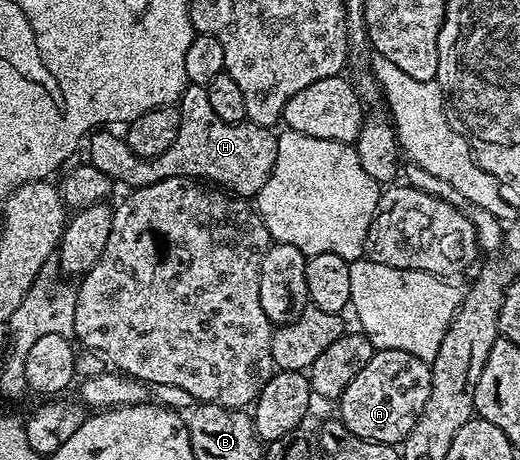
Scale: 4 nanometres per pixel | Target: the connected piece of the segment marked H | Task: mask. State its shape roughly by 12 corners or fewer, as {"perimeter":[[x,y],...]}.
{"perimeter":[[185,88],[177,141],[155,159],[124,154],[127,189],[169,177],[258,196],[276,136],[221,121],[207,88]]}

